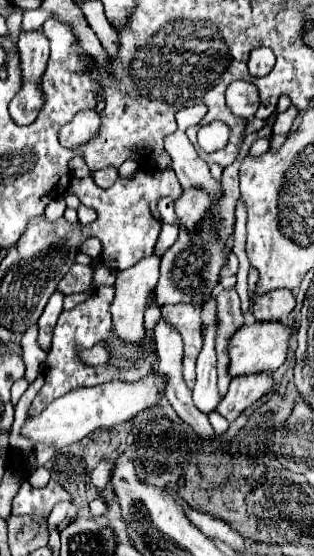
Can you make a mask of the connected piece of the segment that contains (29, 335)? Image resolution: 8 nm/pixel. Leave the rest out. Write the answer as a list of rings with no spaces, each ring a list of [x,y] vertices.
[[[31,325],[31,329],[27,329],[23,333],[23,339],[21,339],[21,347],[23,347],[23,361],[27,365],[27,371],[25,371],[25,377],[29,379],[29,383],[33,383],[37,379],[37,375],[43,371],[43,361],[47,357],[47,353],[39,347],[37,343],[37,335],[39,335],[39,325]]]

